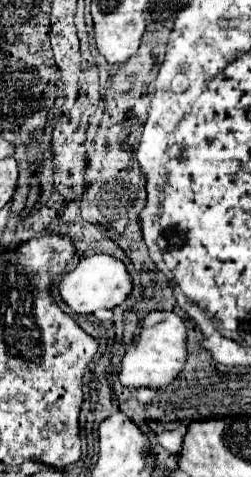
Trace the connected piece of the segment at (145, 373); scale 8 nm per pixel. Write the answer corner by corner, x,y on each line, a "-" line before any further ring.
169,311
149,313
141,323
141,333
127,347
127,353
121,361
119,381
125,387
141,389
141,387
167,387
171,385
187,363
187,327
185,321

